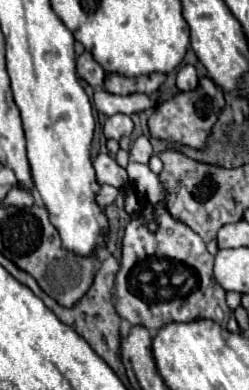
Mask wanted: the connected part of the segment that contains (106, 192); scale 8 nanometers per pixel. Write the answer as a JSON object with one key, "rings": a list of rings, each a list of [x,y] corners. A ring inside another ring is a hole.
{"rings":[[[102,185],[102,189],[100,189],[100,195],[96,197],[98,199],[98,203],[102,205],[102,207],[106,207],[106,205],[110,205],[116,197],[118,197],[118,193],[120,193],[122,189],[114,189],[112,185]]]}

